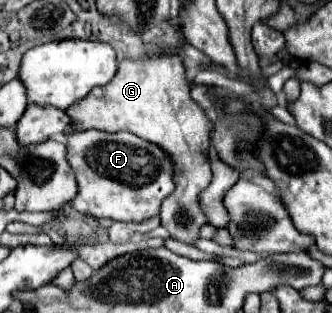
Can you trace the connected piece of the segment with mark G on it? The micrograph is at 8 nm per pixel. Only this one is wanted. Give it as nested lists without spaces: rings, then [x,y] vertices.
[[[160,55],[122,61],[118,73],[108,85],[94,87],[84,99],[70,105],[66,115],[78,131],[132,131],[138,137],[162,145],[174,157],[178,169],[178,175],[174,175],[176,191],[166,199],[166,203],[162,203],[162,227],[166,227],[178,241],[192,243],[198,239],[198,229],[206,223],[206,217],[202,217],[202,211],[198,209],[198,193],[210,183],[210,165],[206,159],[210,121],[190,99],[188,79],[180,57]]]

